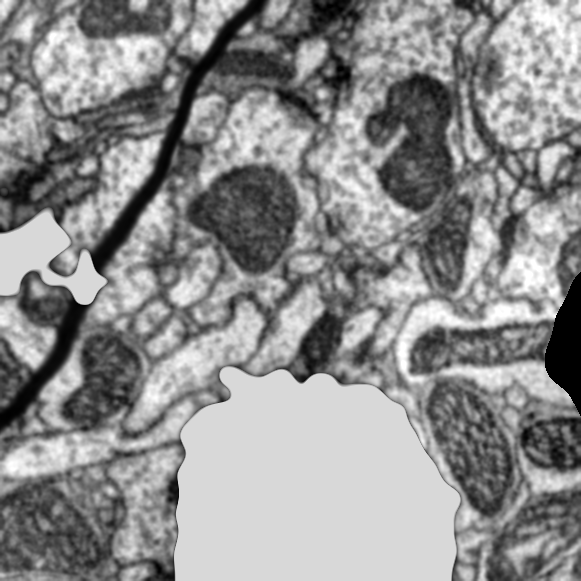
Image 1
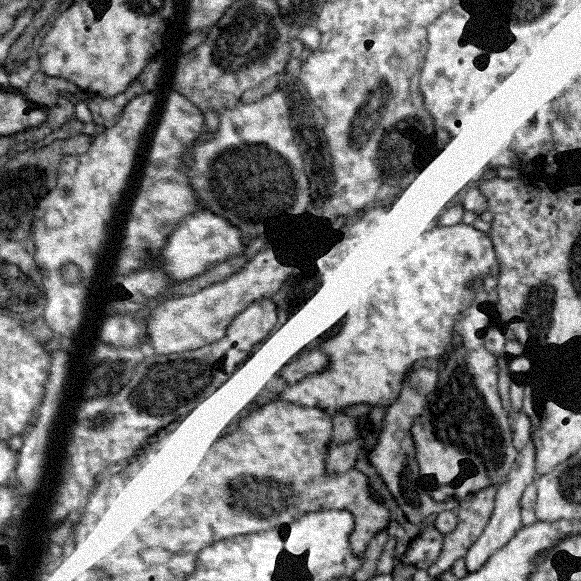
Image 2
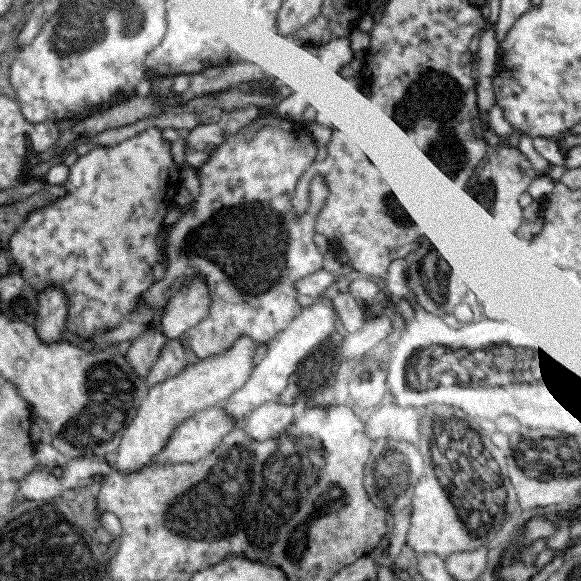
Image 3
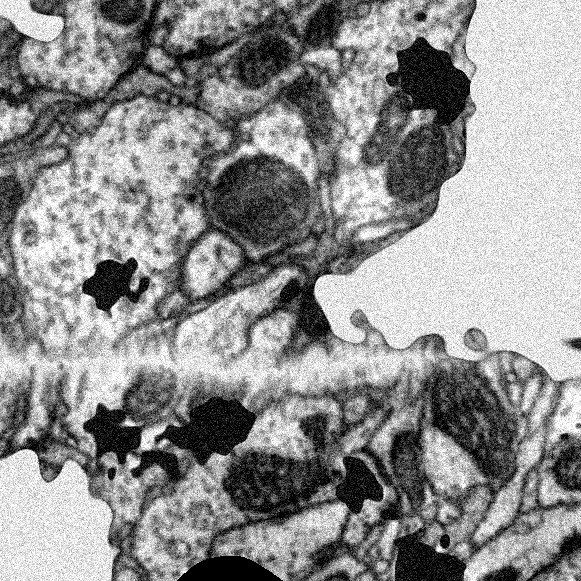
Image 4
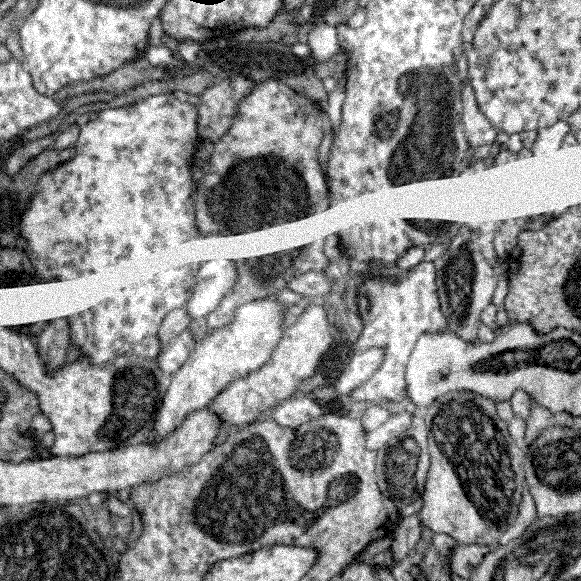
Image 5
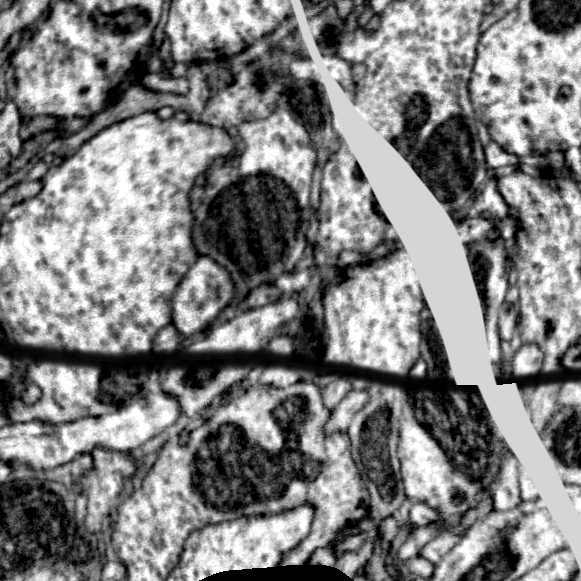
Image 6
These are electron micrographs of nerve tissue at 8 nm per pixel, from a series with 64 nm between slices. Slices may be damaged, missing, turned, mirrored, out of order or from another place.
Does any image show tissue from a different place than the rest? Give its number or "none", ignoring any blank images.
none

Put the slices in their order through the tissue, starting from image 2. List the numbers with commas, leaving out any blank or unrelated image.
2, 4, 6, 5, 1, 3

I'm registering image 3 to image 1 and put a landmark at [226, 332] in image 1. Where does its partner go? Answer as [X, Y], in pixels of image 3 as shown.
[220, 356]

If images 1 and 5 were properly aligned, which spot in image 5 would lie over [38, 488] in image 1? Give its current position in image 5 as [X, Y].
[53, 512]

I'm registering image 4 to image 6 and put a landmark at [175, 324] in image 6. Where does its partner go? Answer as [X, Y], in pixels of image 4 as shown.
[182, 293]

